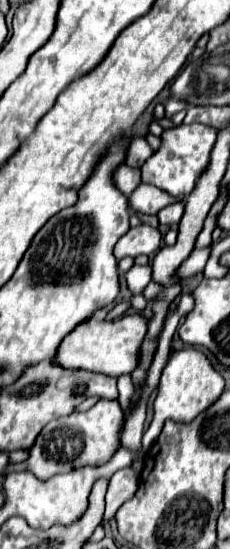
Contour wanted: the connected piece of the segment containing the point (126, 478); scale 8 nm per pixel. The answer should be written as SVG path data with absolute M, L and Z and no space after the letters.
M121 468L113 474L113 478L109 480L109 488L107 488L107 496L105 496L105 514L103 514L103 526L115 516L117 508L121 508L121 504L125 504L127 500L131 500L135 496L139 488L139 478L133 472L133 468Z

